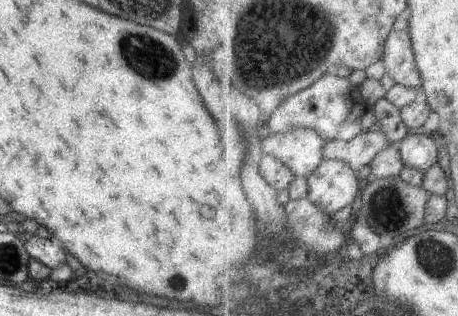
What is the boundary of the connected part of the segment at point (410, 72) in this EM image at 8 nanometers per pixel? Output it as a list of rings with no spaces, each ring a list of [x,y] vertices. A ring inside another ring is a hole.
[[[393,31],[388,40],[385,67],[397,83],[421,88],[424,86],[423,73],[418,65],[414,38],[410,31]]]

